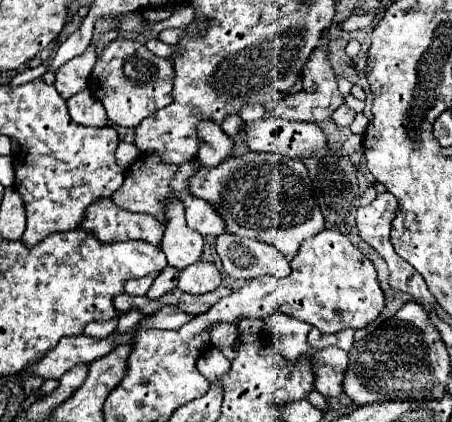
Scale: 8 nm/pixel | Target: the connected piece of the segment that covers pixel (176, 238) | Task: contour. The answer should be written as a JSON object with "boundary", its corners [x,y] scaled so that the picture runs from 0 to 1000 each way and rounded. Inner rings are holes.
{"boundary":[[[374,469],[365,479],[365,502],[369,502],[374,531],[365,545],[365,564],[356,573],[356,592],[365,597],[374,630],[387,630],[400,640],[445,616],[449,559],[431,555],[431,545],[409,536],[409,493],[400,474]]]}

